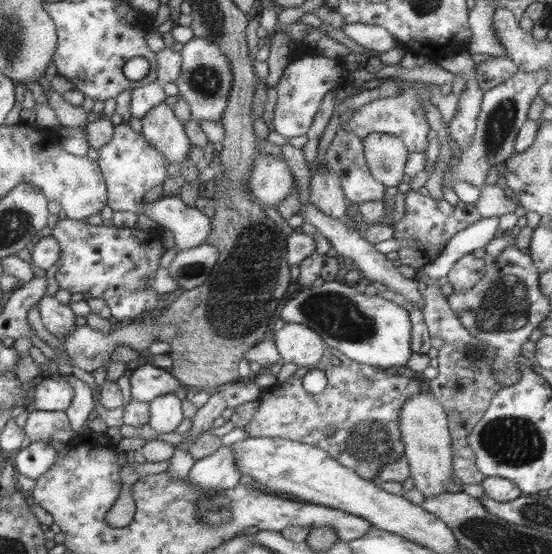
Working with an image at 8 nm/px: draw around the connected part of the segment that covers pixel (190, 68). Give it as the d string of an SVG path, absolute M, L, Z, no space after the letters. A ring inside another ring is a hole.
M192 37L185 42L179 52L181 54L181 67L176 86L178 96L181 96L189 106L189 118L196 121L208 120L217 122L221 120L230 89L232 88L232 72L230 72L230 60L220 50L218 44L208 38Z

